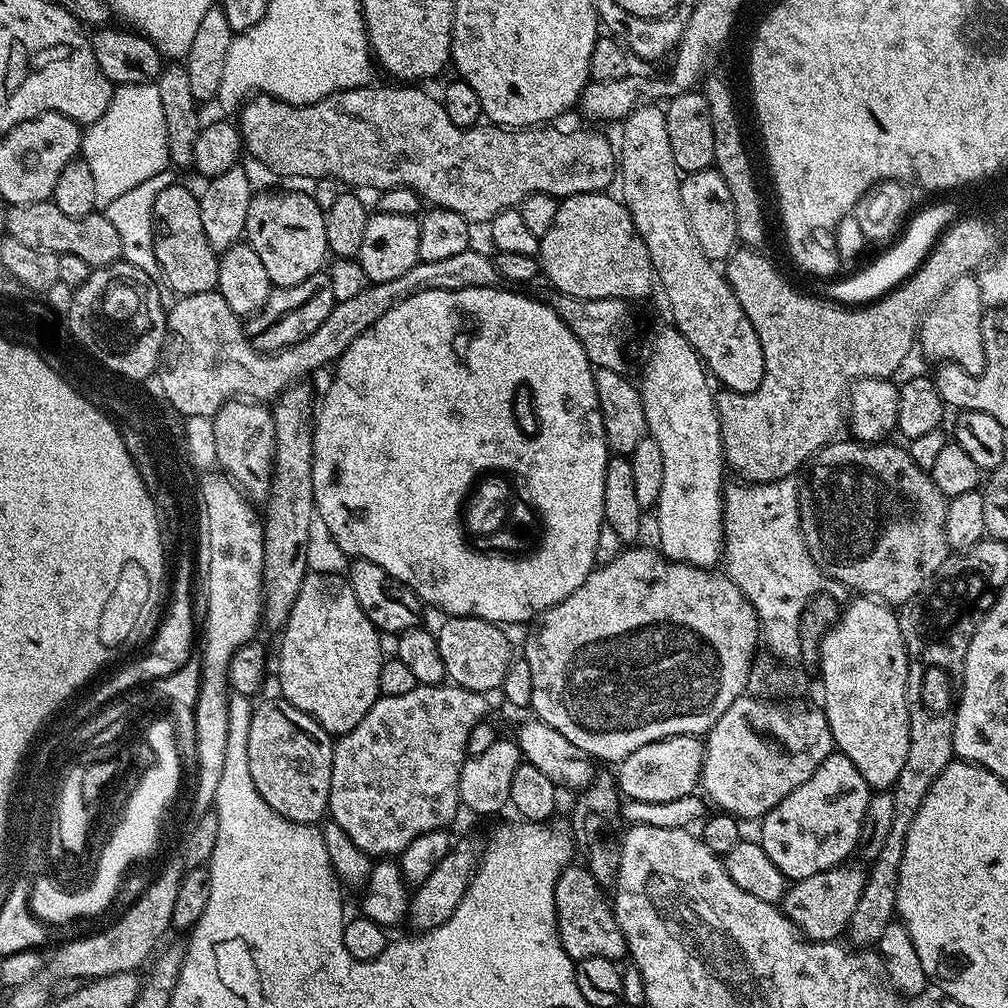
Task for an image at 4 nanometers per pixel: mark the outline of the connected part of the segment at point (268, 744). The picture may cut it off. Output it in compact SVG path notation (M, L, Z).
M275 699L276 700L264 700L261 704L257 703L252 709L252 717L250 718L250 734L248 735L250 778L254 778L254 786L258 790L258 794L262 794L266 806L270 806L275 810L275 812L282 814L282 818L286 818L290 822L298 822L299 824L316 824L325 819L328 810L328 799L330 798L330 770L332 769L332 749L334 747L334 740L330 733L327 732L321 724L314 722L314 718L310 718L310 714L298 710L298 706L294 706L286 699Z

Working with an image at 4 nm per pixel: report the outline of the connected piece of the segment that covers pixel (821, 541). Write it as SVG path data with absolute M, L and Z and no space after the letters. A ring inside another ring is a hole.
M840 439L825 444L807 469L812 481L808 488L806 484L800 502L800 525L806 546L829 581L845 584L853 593L879 598L889 606L903 606L919 594L950 555L946 538L948 500L934 486L931 475L916 465L907 447Z

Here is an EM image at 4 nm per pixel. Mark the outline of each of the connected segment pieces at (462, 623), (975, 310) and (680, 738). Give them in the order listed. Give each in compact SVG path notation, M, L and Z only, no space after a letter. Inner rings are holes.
M448 616L434 635L438 642L438 654L442 654L442 666L446 666L446 677L458 688L471 692L489 694L501 687L506 670L514 659L512 644L503 627L491 624L477 616Z
M969 274L958 278L949 288L936 299L935 306L924 315L924 320L920 323L918 333L918 348L921 348L930 359L935 362L947 362L957 364L963 368L964 375L970 377L981 376L987 368L987 356L985 354L985 343L982 342L981 318L984 313L984 307L981 302L978 282L975 275Z
M676 735L639 747L619 763L616 784L621 795L644 802L674 801L693 795L700 784L704 747L699 737L690 735Z

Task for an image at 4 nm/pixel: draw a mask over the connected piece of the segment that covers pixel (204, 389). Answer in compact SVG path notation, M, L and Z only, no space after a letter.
M472 246L462 250L462 254L442 258L439 262L420 260L414 266L410 266L406 274L390 278L390 282L381 284L370 282L354 298L335 304L326 322L322 322L322 326L318 326L318 330L314 330L314 334L310 334L305 340L293 344L290 348L283 348L280 352L264 355L257 352L256 347L248 340L248 333L241 317L236 316L234 310L230 310L230 306L226 306L226 298L222 298L220 292L213 290L179 297L175 301L177 304L173 308L171 305L166 312L166 339L158 369L160 388L164 391L163 399L184 418L194 415L213 417L227 400L233 398L251 398L257 402L275 401L276 397L282 395L291 384L308 378L311 372L318 371L327 360L329 362L339 360L340 355L350 346L350 342L354 342L354 338L370 330L370 326L374 326L374 322L378 322L378 318L382 318L386 310L406 302L406 298L414 298L414 294L422 294L426 290L494 288L500 283L495 259L484 252L475 252L475 247Z

